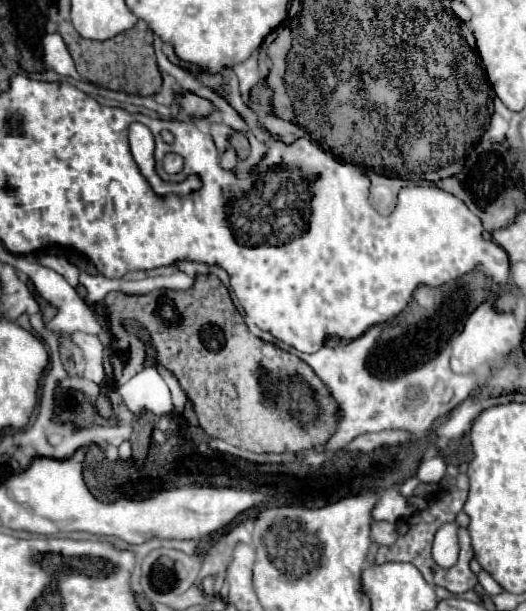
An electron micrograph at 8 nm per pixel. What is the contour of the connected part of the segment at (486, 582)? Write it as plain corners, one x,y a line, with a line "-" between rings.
482,570
482,572
478,574
478,582
480,582
480,586
482,586
488,594
502,594
500,584
498,584
486,570

